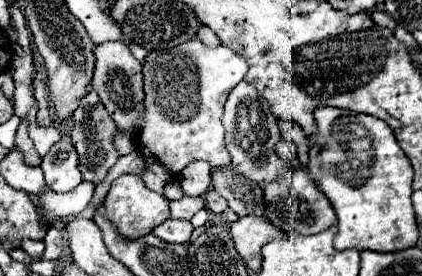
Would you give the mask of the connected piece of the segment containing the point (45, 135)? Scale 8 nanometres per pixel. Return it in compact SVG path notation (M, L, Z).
M36 104L28 110L28 118L30 118L30 126L28 126L28 134L34 142L36 152L40 152L42 156L46 156L46 152L52 148L52 142L60 140L60 132L56 128L40 128L36 126Z

